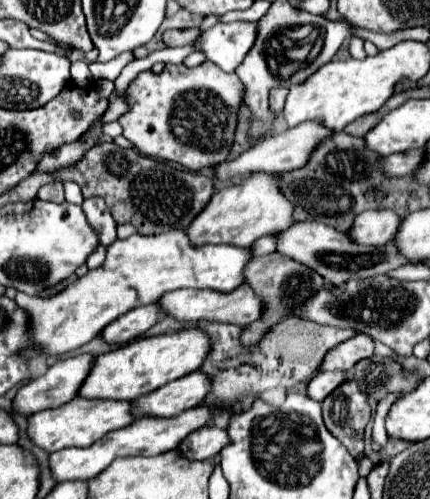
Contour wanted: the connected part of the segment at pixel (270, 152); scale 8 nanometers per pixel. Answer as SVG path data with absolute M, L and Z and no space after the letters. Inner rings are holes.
M305 121L297 127L291 127L279 135L271 135L263 141L259 141L257 145L253 145L249 151L245 151L239 159L233 161L225 161L221 165L217 165L217 177L219 179L229 179L233 175L245 175L251 171L267 171L267 173L277 173L277 171L291 171L291 169L299 169L303 165L307 165L307 161L311 159L313 151L329 137L333 137L335 131L327 129L321 121Z

